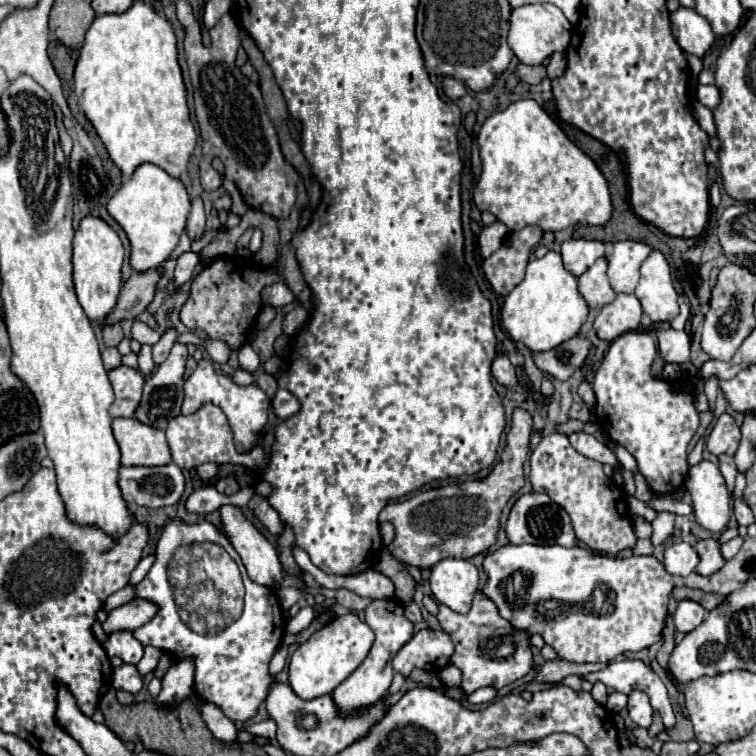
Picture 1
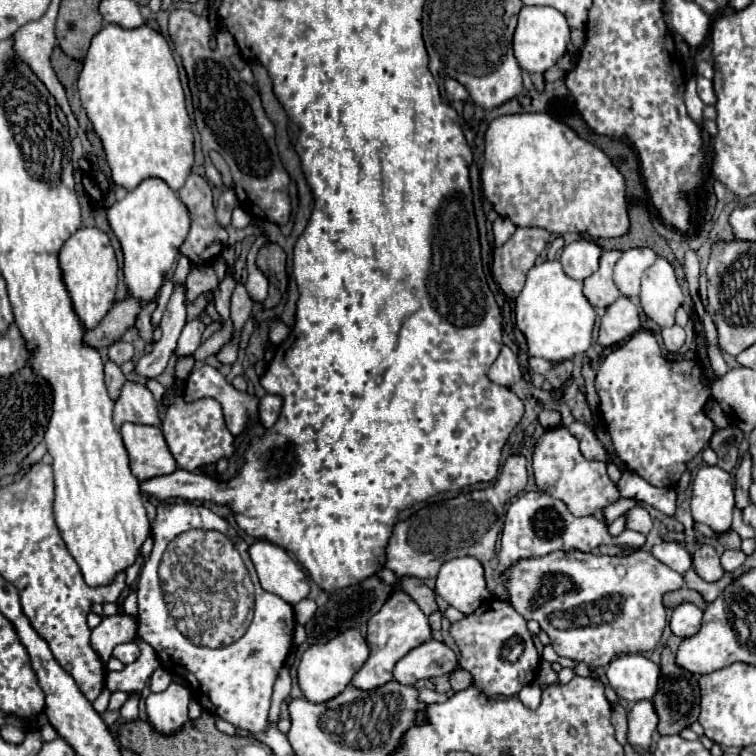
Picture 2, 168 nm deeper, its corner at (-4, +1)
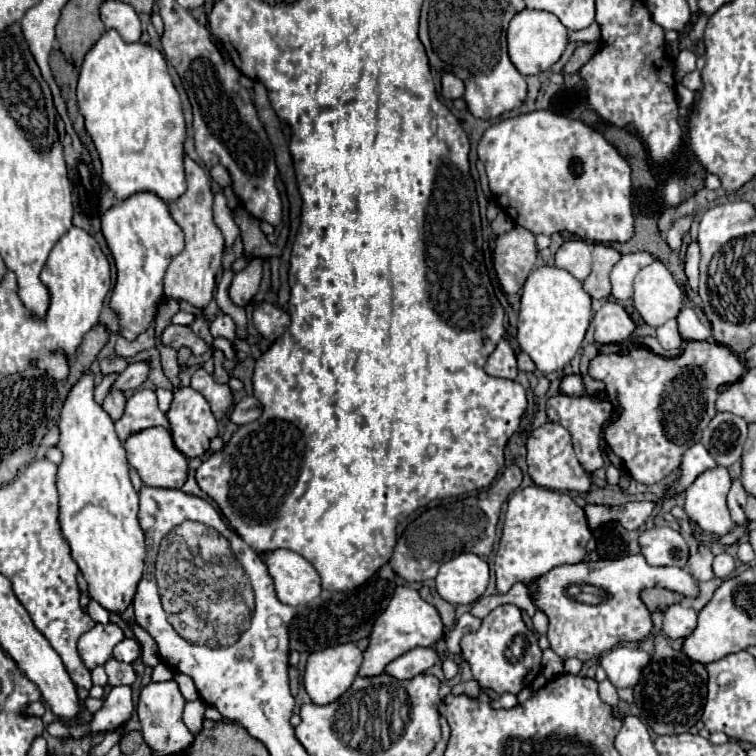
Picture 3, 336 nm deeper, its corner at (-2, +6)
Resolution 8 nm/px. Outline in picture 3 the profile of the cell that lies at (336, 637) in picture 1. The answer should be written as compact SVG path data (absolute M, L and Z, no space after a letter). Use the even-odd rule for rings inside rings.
M354 642L328 646L326 650L318 650L318 652L310 654L306 660L306 670L304 670L304 688L306 688L308 696L312 698L312 702L324 706L324 704L334 702L336 698L340 698L354 682L360 664L362 664L362 650Z

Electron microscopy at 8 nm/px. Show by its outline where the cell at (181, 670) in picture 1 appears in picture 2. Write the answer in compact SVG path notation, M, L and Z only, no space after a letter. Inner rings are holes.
M176 683L162 693L150 693L146 697L148 723L160 735L174 735L188 721L188 703L190 691Z

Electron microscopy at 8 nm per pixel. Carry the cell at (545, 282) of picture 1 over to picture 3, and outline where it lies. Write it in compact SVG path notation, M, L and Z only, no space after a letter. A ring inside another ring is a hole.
M540 266L526 278L518 312L518 344L534 360L540 372L562 370L580 350L592 318L590 296L570 272L556 266Z

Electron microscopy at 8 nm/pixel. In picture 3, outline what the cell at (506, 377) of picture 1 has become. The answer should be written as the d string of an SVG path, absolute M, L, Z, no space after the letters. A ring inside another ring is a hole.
M500 340L496 350L490 354L486 366L484 366L486 374L490 376L496 376L496 378L508 378L508 380L514 380L516 378L516 354L514 350L510 348L508 340Z

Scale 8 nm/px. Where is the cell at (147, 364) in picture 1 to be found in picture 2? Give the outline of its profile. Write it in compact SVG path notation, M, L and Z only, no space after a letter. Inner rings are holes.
M148 379L148 383L146 383L146 387L152 391L152 395L154 395L154 399L160 403L160 409L164 411L164 407L162 407L162 399L164 399L164 395L166 395L166 387L164 385L160 385L156 379Z

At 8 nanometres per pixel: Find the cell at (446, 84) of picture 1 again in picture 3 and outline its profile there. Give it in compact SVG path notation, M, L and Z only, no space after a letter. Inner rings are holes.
M444 74L442 76L442 96L456 100L464 96L464 82L460 78L456 78L454 74Z

